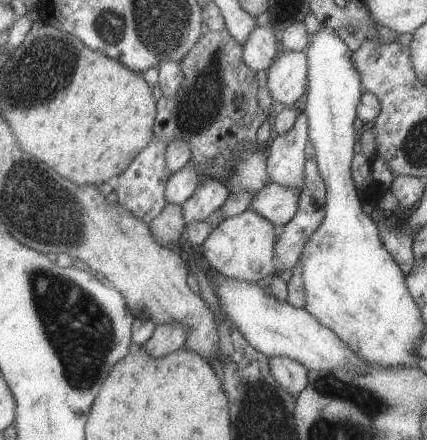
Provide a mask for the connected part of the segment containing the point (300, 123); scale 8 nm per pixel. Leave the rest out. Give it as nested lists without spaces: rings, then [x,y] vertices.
[[[306,111],[299,113],[296,122],[286,134],[278,135],[267,150],[267,171],[270,182],[278,183],[285,187],[298,189],[302,192],[305,185],[306,152],[304,148],[309,142],[309,118]]]

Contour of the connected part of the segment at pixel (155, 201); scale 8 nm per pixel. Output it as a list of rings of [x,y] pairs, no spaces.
[[[152,137],[150,144],[140,151],[128,168],[118,176],[118,188],[114,190],[117,202],[146,224],[150,224],[151,220],[154,220],[154,217],[157,217],[169,203],[166,191],[171,170],[167,167],[167,148],[168,143]]]

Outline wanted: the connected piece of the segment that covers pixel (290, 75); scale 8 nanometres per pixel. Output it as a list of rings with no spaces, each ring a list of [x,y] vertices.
[[[281,51],[266,71],[274,103],[282,102],[290,107],[306,92],[309,78],[305,52]]]

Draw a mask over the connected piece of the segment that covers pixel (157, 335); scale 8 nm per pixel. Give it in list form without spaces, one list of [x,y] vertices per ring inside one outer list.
[[[164,323],[156,326],[152,336],[141,347],[148,355],[157,359],[184,347],[187,336],[185,326],[178,323]]]

